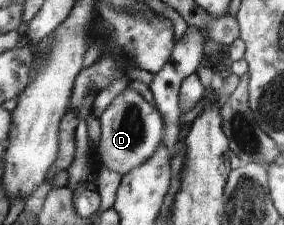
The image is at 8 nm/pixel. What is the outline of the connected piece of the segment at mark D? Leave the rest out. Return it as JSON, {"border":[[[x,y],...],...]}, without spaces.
{"border":[[[131,87],[117,95],[100,115],[101,139],[97,143],[96,158],[107,169],[124,176],[131,169],[145,164],[158,151],[165,135],[165,119],[156,107],[145,101],[143,96]]]}

